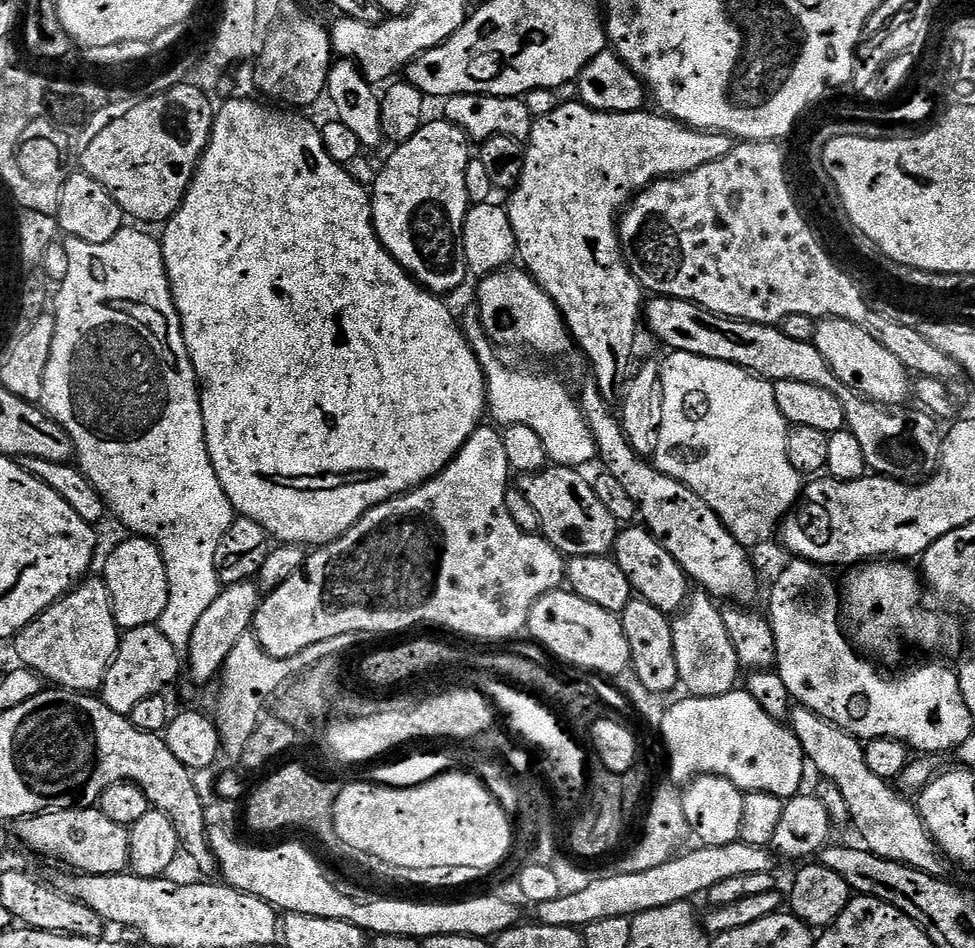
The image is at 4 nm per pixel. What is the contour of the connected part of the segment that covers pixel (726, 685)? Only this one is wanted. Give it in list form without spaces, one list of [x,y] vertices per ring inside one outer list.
[[[696,590],[691,593],[686,607],[672,620],[674,634],[674,658],[678,658],[680,683],[685,693],[693,697],[724,696],[737,687],[736,679],[742,676],[740,659],[734,654],[734,646],[730,642],[730,634],[726,634],[726,622],[721,605],[709,593]]]

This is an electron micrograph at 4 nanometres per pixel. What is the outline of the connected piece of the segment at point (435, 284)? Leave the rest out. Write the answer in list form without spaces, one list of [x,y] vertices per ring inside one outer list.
[[[443,118],[431,120],[429,119],[427,122],[421,124],[417,132],[406,143],[399,145],[395,149],[396,153],[385,162],[384,169],[383,166],[379,169],[376,183],[370,188],[370,195],[372,197],[372,225],[376,231],[376,237],[382,242],[382,246],[407,270],[409,276],[417,284],[427,288],[433,294],[445,294],[444,292],[452,292],[455,288],[462,287],[464,279],[469,279],[470,276],[468,263],[464,257],[464,219],[470,207],[470,201],[466,194],[466,166],[470,159],[470,153],[468,153],[467,148],[467,146],[469,147],[469,138],[461,128],[454,126],[449,120]]]

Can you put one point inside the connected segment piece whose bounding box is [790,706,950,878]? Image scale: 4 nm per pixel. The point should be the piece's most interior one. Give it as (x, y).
(891, 826)

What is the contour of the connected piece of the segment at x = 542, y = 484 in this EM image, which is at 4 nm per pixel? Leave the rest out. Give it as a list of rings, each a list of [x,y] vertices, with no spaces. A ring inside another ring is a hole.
[[[549,466],[540,472],[533,472],[523,477],[524,481],[519,481],[519,488],[526,494],[530,506],[538,514],[540,532],[544,539],[549,540],[559,552],[565,557],[574,556],[607,556],[615,549],[616,537],[618,535],[618,521],[612,517],[610,510],[598,502],[598,494],[593,490],[589,477],[584,477],[583,471],[574,468],[562,468],[559,466]]]

